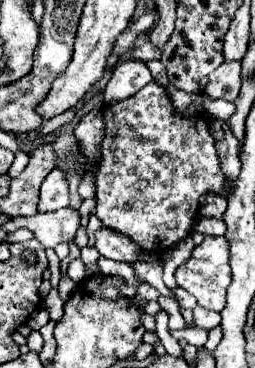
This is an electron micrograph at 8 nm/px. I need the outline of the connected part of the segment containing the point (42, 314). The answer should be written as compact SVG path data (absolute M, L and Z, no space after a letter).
M38 308L36 312L32 312L28 324L30 324L32 330L40 330L44 324L48 324L48 310L46 308Z

